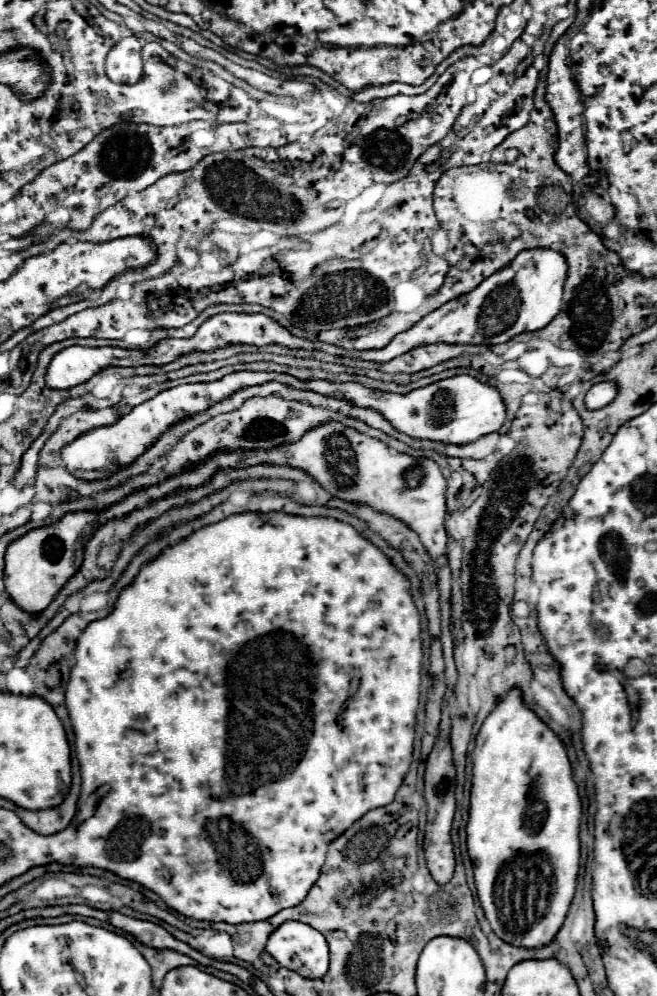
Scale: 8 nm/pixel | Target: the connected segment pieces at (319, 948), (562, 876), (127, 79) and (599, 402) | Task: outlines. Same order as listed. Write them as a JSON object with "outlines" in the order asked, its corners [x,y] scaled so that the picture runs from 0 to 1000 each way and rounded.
{"outlines":[[[[434,926],[412,938],[406,956],[428,970],[458,980],[492,982],[501,974],[501,950],[495,944],[482,944],[482,940],[492,938],[470,928]]],[[[778,693],[756,709],[750,715],[741,719],[735,725],[723,753],[720,753],[720,789],[717,789],[717,811],[714,811],[714,825],[711,825],[711,855],[720,865],[720,880],[723,880],[723,890],[726,890],[726,902],[729,908],[738,916],[738,922],[744,924],[750,936],[772,948],[790,950],[790,952],[826,952],[833,950],[851,932],[857,930],[857,924],[863,920],[869,902],[875,898],[875,888],[878,888],[878,876],[881,876],[881,821],[884,821],[884,803],[878,799],[878,789],[869,779],[869,767],[860,757],[860,751],[854,743],[808,715],[796,709],[793,695]]],[[[205,36],[187,38],[181,44],[175,44],[163,54],[163,76],[172,82],[205,84],[218,76],[215,48],[212,38]]],[[[912,384],[893,394],[890,408],[893,412],[915,412],[936,400],[936,396],[939,396],[939,390],[933,384]]]]}

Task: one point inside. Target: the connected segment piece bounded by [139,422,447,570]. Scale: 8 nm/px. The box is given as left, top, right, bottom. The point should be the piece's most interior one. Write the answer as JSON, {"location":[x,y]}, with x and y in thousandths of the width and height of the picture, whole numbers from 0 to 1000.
{"location":[536,469]}

